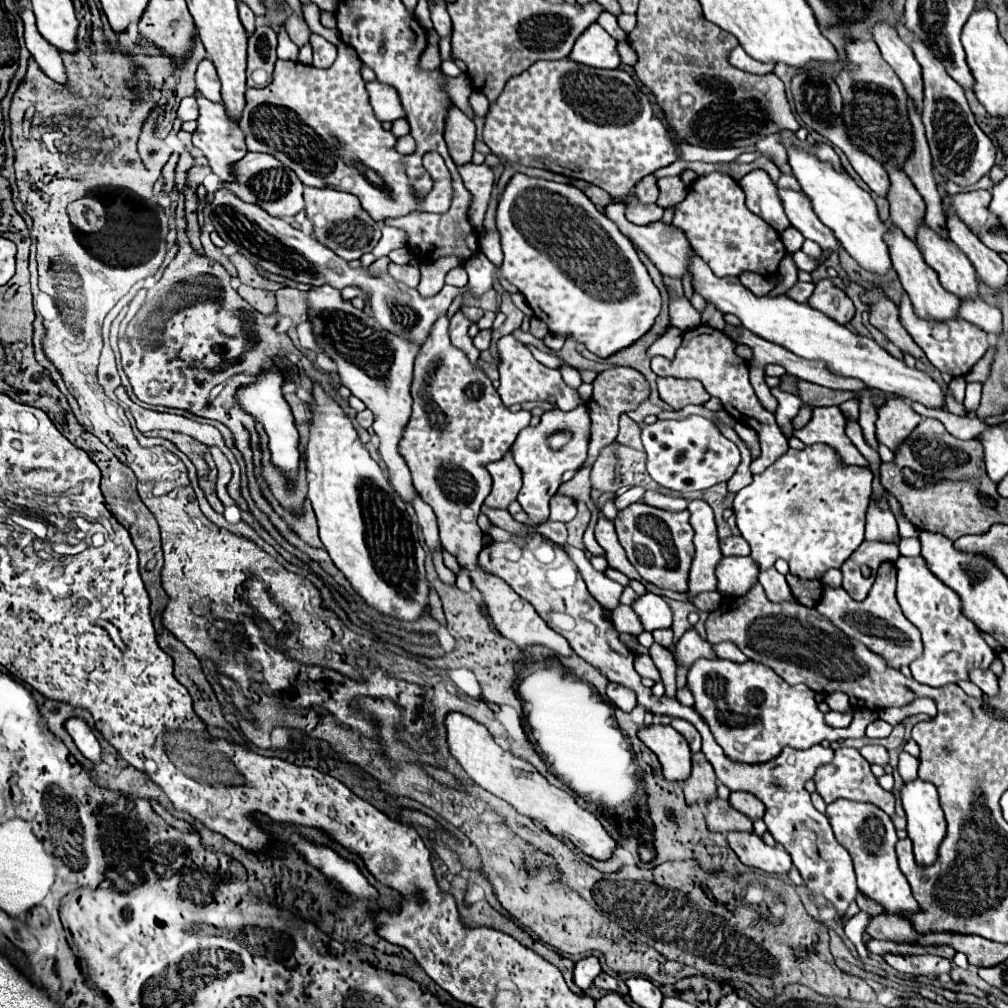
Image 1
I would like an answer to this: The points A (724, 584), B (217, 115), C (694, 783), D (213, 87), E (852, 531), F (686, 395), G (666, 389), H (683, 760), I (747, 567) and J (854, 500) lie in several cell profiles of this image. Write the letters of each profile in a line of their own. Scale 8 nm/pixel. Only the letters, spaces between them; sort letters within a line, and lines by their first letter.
A I
B
C
D
E J
F G
H

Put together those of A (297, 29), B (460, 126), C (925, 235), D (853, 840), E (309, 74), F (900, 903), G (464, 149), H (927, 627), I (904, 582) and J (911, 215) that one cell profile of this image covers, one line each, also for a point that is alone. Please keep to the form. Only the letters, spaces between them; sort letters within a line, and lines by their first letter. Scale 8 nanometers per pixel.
A
B G
C
D F
E
H I
J

